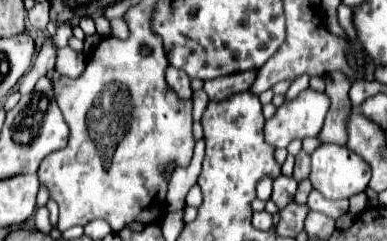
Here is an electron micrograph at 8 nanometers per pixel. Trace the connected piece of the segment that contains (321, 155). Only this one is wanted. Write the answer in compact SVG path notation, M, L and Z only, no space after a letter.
M320 145L312 153L310 181L326 199L348 199L368 187L370 165L342 145Z

